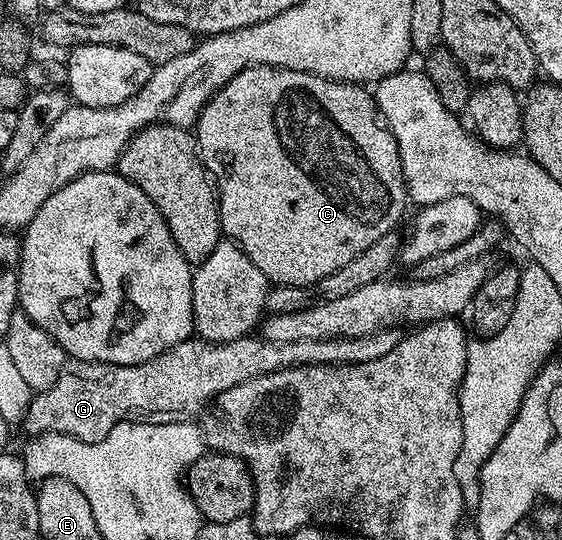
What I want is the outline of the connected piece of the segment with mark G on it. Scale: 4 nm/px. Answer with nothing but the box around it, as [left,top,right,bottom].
[23,327,402,441]

